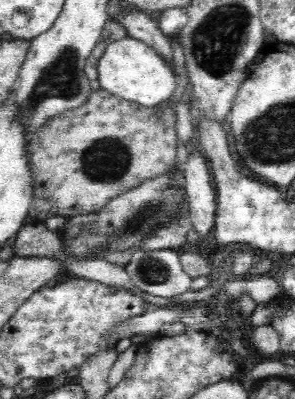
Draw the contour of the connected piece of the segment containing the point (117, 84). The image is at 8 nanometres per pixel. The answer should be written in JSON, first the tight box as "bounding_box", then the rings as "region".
{"bounding_box":[97,36,177,106],"region":[[[129,36],[112,42],[104,50],[97,69],[101,89],[141,106],[157,106],[169,100],[176,89],[177,78],[171,67],[149,45]]]}

